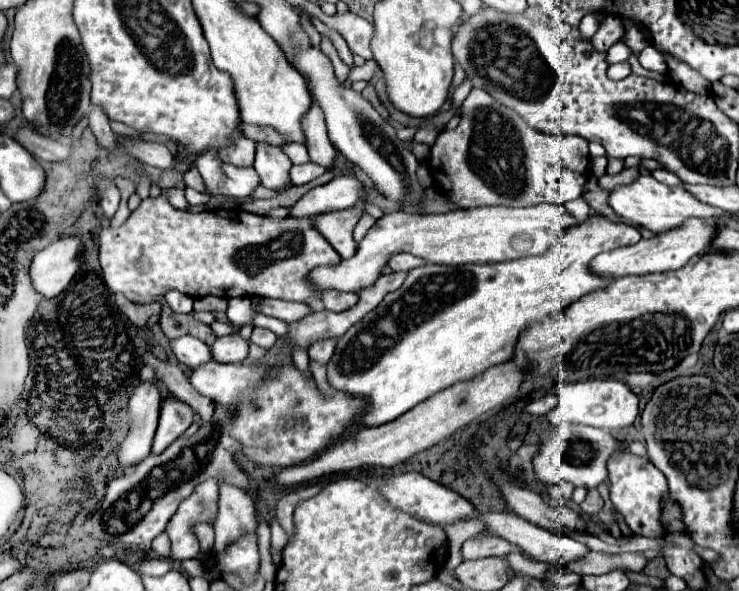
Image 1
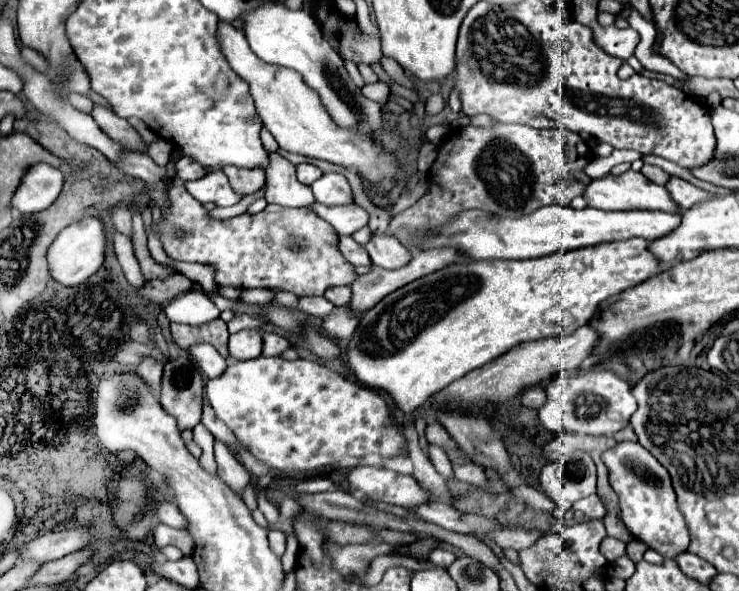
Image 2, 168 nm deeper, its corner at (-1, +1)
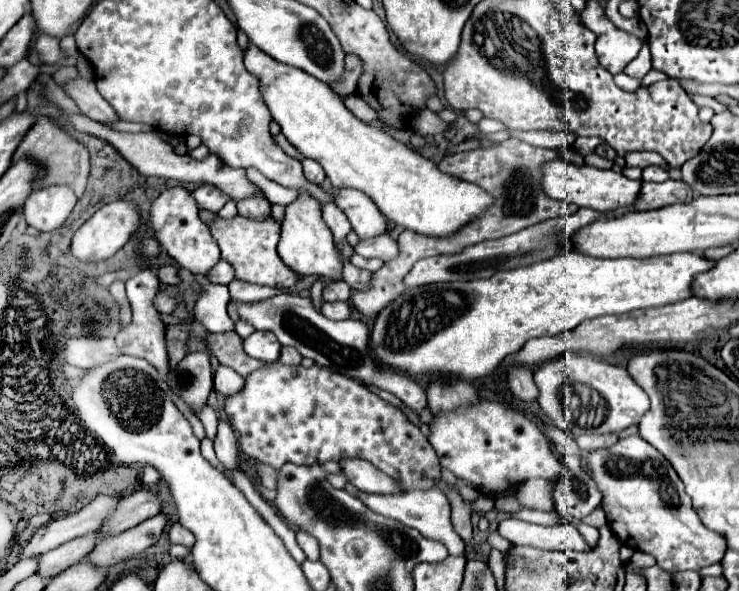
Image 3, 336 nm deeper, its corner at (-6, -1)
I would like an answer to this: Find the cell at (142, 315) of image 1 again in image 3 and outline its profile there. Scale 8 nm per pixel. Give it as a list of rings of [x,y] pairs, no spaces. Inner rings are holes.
[[[164,265],[158,269],[158,279],[162,285],[178,285],[180,283],[180,275],[178,275],[178,267],[174,265]]]

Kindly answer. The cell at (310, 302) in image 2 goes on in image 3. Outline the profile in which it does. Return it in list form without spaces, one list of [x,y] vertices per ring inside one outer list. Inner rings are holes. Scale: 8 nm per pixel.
[[[334,301],[334,303],[324,303],[320,309],[328,319],[348,319],[352,309],[344,301]]]

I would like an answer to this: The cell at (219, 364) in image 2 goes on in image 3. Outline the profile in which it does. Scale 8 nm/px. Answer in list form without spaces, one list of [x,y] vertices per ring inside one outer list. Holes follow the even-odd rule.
[[[220,365],[214,373],[214,389],[226,397],[226,395],[236,395],[240,393],[244,387],[244,377],[240,377],[234,369]]]

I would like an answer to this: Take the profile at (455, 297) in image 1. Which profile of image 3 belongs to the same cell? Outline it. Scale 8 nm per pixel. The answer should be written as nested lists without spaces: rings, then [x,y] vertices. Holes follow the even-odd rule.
[[[570,251],[526,267],[498,271],[490,279],[408,287],[396,301],[380,311],[370,335],[370,345],[378,363],[406,371],[414,379],[420,379],[422,375],[432,377],[434,373],[452,373],[466,381],[474,381],[492,373],[502,359],[520,351],[528,339],[560,335],[578,327],[582,321],[600,315],[622,315],[634,309],[684,301],[692,297],[692,279],[698,273],[710,271],[714,265],[716,261],[698,253],[674,253],[650,259],[596,259]]]

